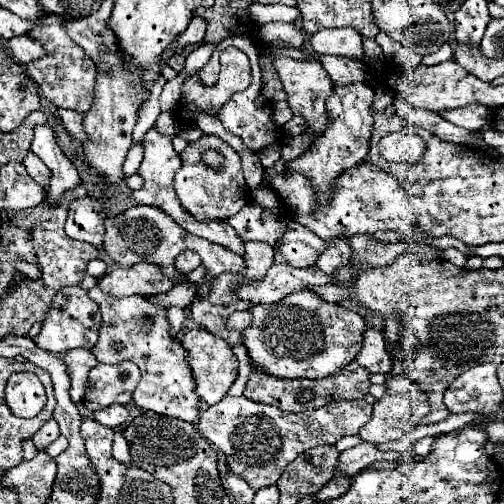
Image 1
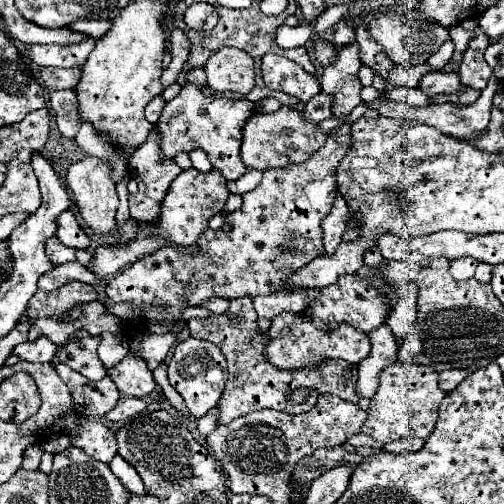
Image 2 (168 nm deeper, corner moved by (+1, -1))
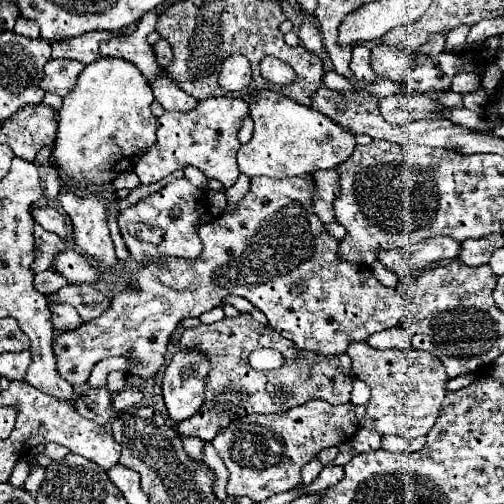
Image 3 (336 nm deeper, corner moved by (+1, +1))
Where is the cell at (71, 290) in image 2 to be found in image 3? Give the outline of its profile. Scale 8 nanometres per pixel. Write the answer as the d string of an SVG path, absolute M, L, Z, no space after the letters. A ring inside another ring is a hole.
M55 302L49 306L51 310L51 322L53 322L53 328L59 330L59 332L69 332L69 330L75 330L81 326L81 318L77 314L77 310L71 306L71 304L65 304L65 302Z

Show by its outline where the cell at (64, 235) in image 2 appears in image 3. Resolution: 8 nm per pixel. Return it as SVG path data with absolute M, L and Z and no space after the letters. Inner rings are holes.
M51 206L37 208L37 210L33 210L33 220L39 222L45 230L55 232L61 238L65 238L67 232L69 232L69 226L65 222L65 216L57 208L51 208Z

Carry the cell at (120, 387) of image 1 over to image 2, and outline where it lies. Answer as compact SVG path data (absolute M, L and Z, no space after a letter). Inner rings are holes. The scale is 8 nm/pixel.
M57 364L55 370L59 378L67 384L79 416L103 418L109 410L115 408L119 400L119 390L109 376L99 382L89 382L85 376L71 370L67 364Z

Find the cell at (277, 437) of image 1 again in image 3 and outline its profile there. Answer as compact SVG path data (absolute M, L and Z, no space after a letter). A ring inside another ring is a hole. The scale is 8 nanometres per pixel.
M311 400L277 414L249 414L223 428L211 444L223 458L231 478L227 494L249 496L263 502L273 494L287 492L301 482L301 466L313 460L323 448L351 440L359 428L353 404L329 404Z

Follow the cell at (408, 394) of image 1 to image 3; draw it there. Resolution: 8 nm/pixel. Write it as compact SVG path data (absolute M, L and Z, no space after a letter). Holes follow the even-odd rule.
M351 342L347 348L355 376L371 386L371 400L361 426L381 436L395 434L407 440L427 436L433 428L441 402L447 394L447 374L443 364L421 350L375 350L367 342Z

